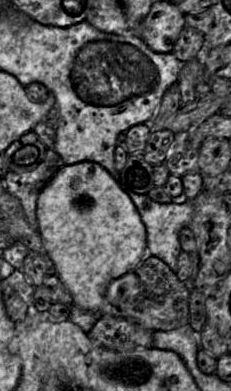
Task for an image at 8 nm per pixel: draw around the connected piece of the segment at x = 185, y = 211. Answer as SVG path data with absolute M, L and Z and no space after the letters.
M126 187L122 188L136 206L145 225L148 254L161 259L176 273L178 257L182 252L179 233L182 228L190 225L194 213L194 204L183 199L174 200L170 203L158 203L147 194L137 194Z

